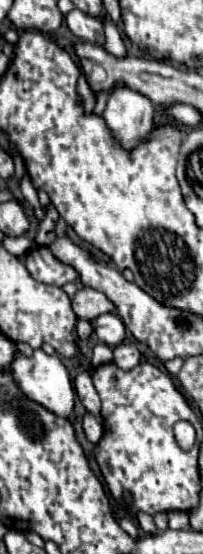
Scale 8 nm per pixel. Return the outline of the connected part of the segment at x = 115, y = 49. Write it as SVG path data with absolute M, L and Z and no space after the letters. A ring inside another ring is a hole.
M100 17L100 21L102 21L104 33L106 33L106 45L104 45L104 49L106 49L110 55L114 55L114 57L124 59L124 57L126 57L126 47L124 47L124 43L122 43L122 39L120 39L120 31L118 31L116 25L110 23L108 19Z

